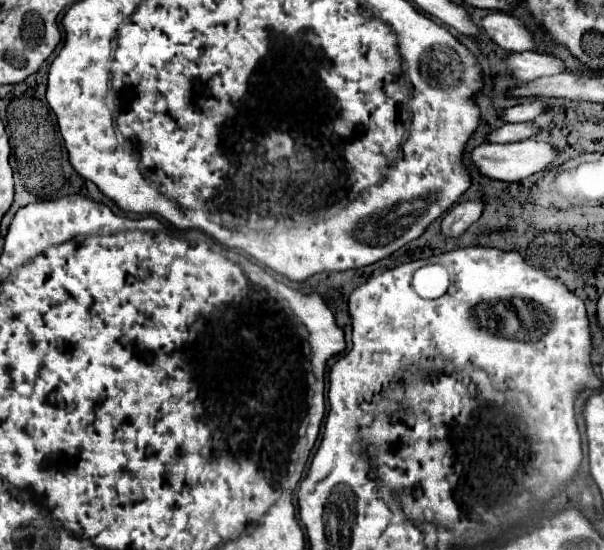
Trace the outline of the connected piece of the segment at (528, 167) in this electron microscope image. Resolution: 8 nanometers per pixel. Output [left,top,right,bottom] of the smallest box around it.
[470,139,556,181]

